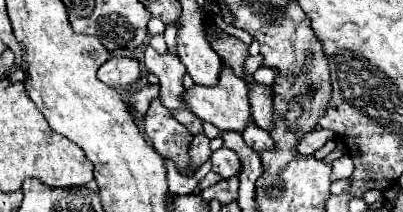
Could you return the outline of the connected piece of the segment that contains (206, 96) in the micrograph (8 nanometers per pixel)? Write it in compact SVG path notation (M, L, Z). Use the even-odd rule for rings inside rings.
M222 65L222 73L216 87L200 87L194 85L184 91L184 103L188 109L202 121L216 125L222 131L244 131L248 123L252 123L250 103L248 103L248 85L244 79L236 77L228 65Z

